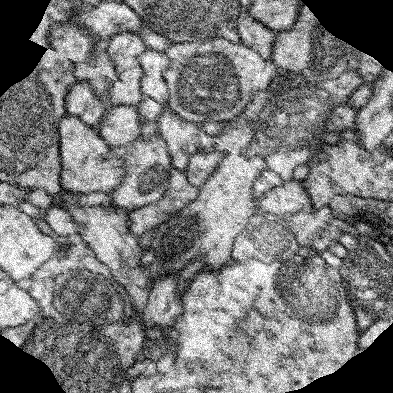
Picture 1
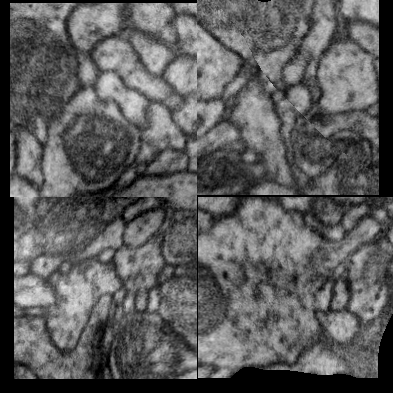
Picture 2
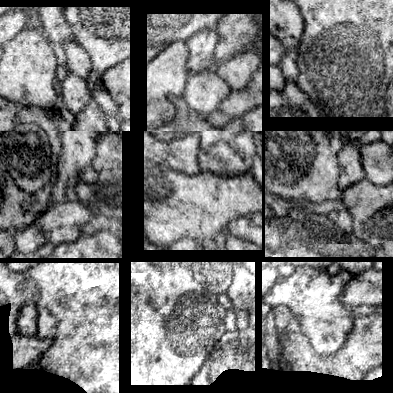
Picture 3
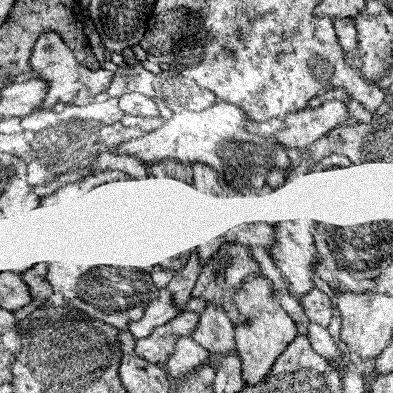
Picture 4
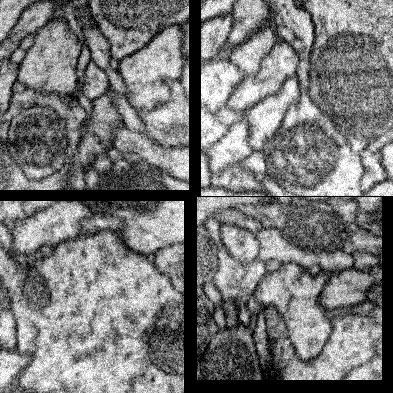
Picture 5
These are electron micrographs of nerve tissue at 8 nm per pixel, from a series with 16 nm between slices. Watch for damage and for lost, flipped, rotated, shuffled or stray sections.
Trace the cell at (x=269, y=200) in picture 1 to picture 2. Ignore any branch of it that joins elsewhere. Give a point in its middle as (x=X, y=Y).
(x=139, y=230)

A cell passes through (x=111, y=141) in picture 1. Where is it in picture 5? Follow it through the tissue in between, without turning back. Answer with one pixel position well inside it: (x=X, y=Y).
(x=216, y=80)

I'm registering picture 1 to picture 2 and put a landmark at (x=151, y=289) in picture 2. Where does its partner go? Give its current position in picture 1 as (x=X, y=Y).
(x=325, y=250)

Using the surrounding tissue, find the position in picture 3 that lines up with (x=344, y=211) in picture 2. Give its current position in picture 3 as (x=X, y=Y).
(x=14, y=238)

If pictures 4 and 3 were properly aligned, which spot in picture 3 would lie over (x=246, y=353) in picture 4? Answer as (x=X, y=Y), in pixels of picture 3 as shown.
(x=177, y=72)

